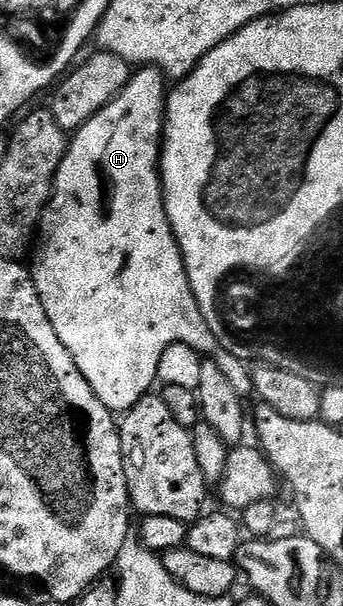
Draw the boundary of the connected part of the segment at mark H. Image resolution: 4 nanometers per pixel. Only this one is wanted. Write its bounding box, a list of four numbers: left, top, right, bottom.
[33,67,254,413]

